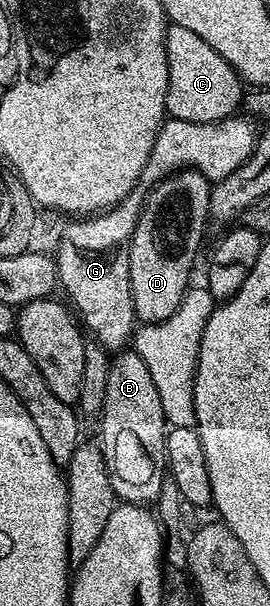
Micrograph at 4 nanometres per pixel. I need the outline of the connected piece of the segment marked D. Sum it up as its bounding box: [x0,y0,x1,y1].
[129,168,211,323]

